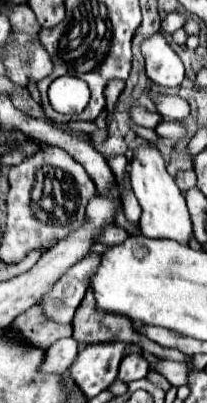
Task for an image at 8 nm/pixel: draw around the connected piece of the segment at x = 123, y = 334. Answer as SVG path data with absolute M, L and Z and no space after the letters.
M87 290L83 302L79 304L75 318L71 322L73 338L79 344L107 344L107 342L123 342L129 346L141 346L141 336L133 330L131 320L125 316L113 316L97 312L93 292Z

